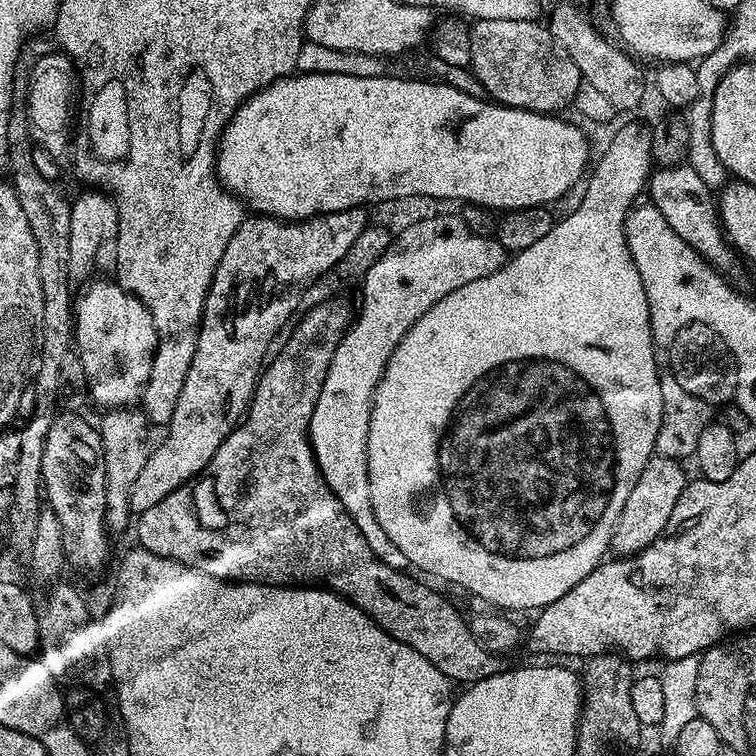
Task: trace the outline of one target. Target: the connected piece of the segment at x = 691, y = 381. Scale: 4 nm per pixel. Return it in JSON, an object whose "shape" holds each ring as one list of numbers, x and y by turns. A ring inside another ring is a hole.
{"shape":[[688,324,674,338,674,342,667,345,670,375,676,379,678,386,700,400,705,400,710,406,724,404,733,399,738,391,738,373,736,359,726,346,723,336,719,336,713,328,705,324]]}

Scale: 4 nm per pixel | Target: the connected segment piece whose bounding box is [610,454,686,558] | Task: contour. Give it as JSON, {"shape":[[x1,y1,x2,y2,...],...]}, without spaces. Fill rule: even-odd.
{"shape":[[659,454,648,461,638,482,634,482,634,490,630,490,630,498,626,498,626,506,622,506,622,514,614,526,610,548,617,557,635,557,666,531,670,514,674,514,674,506,678,506,678,498,686,483,684,467,681,461]]}

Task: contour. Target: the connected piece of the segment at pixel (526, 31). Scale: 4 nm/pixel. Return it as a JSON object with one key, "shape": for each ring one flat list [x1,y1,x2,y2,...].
{"shape":[[496,18,490,20,476,20,473,27,469,27,468,50,472,59,470,72,480,79,487,95,493,101,509,108,524,108,527,112,547,112,549,114,563,113,563,108,571,109,576,102,576,95,582,83,580,71,574,66,574,58,560,43,552,37,551,31,535,19,507,20]]}

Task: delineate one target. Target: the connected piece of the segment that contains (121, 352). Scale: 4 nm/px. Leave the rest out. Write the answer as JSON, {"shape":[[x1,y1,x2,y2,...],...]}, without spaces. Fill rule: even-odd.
{"shape":[[100,280,85,290,74,308,74,348,82,358,82,370,86,370,86,392,104,410,135,405,146,384,140,360,128,337,132,332,132,304,133,297,119,283]]}

